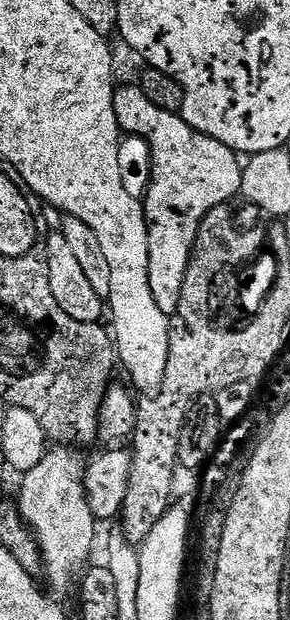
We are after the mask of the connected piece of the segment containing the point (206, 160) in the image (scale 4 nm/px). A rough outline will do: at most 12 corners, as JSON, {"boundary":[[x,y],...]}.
{"boundary":[[119,86],[150,146],[148,285],[180,305],[200,221],[242,189],[234,151]]}

